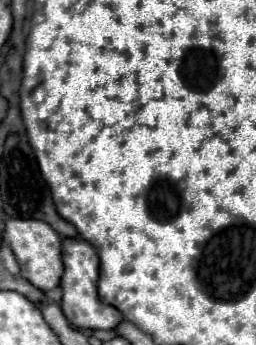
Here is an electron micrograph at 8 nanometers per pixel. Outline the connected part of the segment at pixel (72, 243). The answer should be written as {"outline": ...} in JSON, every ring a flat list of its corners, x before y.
{"outline":[[62,239,62,261,64,275,60,287,62,287,62,311,66,319,78,329,116,329,122,321,122,313,116,307,102,303,96,293,98,255,94,247,82,239]]}

